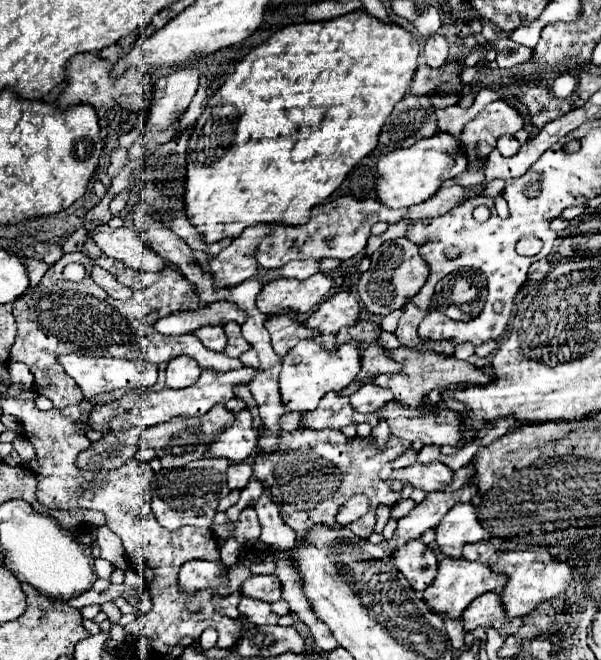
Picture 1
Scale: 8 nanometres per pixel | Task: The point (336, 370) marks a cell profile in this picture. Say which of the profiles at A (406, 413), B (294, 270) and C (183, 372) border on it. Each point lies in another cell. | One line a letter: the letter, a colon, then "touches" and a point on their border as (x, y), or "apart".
A: apart
B: apart
C: apart

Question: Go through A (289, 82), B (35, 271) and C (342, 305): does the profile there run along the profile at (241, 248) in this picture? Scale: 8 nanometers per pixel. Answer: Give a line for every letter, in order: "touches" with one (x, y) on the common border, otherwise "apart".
A: touches (254, 225)
B: apart
C: apart

